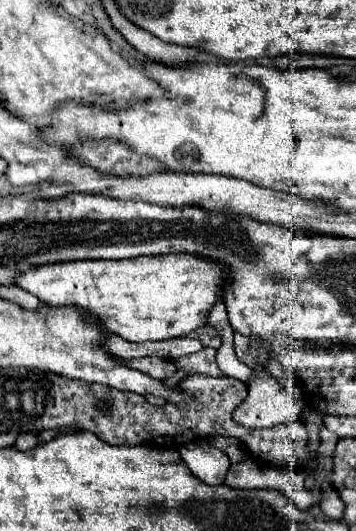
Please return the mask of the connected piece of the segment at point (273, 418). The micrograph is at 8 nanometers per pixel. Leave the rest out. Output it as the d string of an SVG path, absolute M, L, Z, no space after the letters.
M255 367L257 377L249 383L249 395L233 411L233 421L249 429L265 429L289 423L301 415L293 395L285 393L263 367Z

